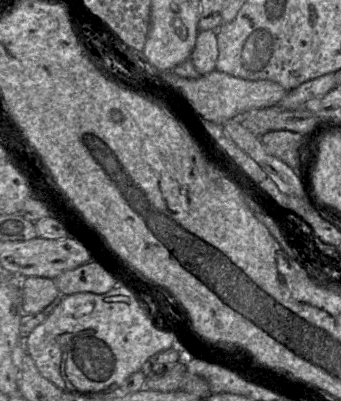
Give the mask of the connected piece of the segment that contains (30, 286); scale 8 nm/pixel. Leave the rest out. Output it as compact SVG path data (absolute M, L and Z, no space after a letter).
M29 276L21 280L22 310L25 314L42 312L59 295L53 279Z

